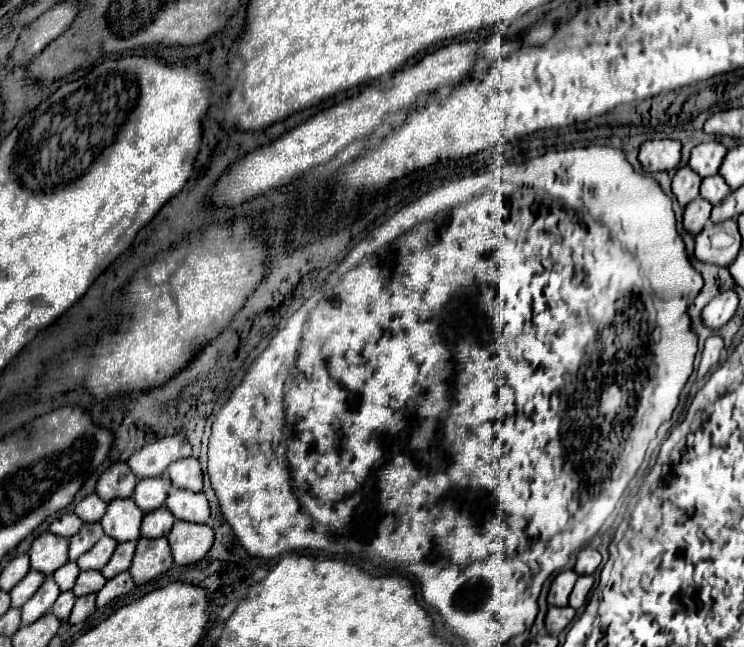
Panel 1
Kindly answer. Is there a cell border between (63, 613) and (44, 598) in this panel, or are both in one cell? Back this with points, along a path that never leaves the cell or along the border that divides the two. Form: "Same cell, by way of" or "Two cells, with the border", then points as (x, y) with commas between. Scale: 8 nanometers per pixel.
Two cells, with the border (51, 611), (54, 602), (56, 602), (57, 597), (61, 594), (61, 592)

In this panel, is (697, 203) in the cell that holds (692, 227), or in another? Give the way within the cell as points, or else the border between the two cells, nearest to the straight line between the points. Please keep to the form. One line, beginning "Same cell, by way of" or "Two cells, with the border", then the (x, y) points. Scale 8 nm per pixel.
Same cell, by way of (695, 224), (694, 215)

